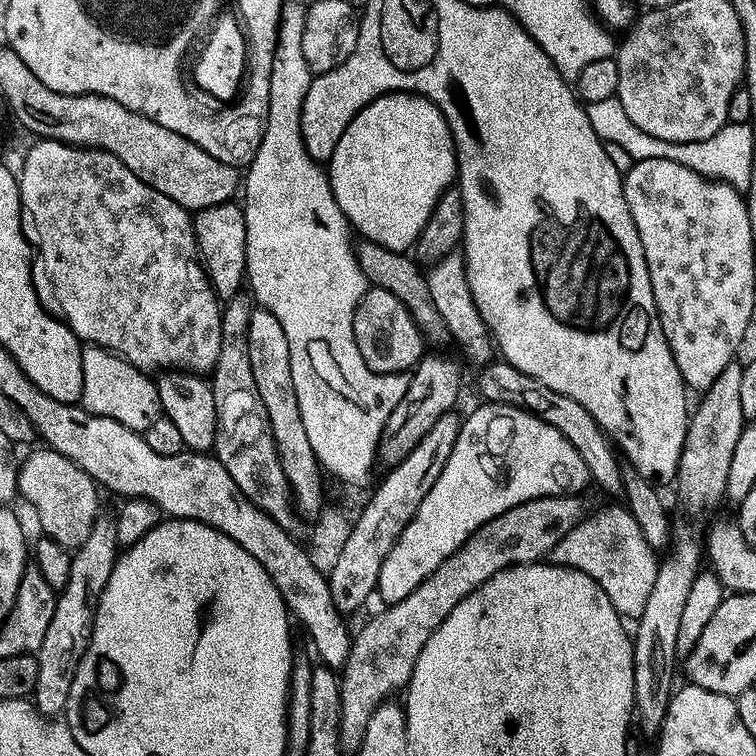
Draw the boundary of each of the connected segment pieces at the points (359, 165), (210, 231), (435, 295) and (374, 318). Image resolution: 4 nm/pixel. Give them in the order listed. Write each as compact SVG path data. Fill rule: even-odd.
M393 92L387 96L380 96L376 100L370 101L370 103L353 118L350 122L350 126L346 126L342 130L342 134L338 138L338 142L332 151L332 158L327 161L326 171L334 198L342 210L342 214L348 220L349 225L351 225L357 233L360 231L362 234L361 237L363 237L364 240L374 242L378 246L386 246L386 250L407 253L409 249L415 245L416 239L422 234L422 230L430 218L430 210L434 210L434 206L438 202L440 195L443 194L447 188L453 187L454 181L457 179L456 144L452 140L446 118L425 96L418 96L411 92Z
M229 202L218 206L206 206L193 215L192 229L200 262L208 273L212 289L221 301L231 300L246 284L246 218L239 203Z
M455 250L442 259L435 261L429 268L431 270L428 270L426 275L430 298L433 299L438 314L443 316L449 335L451 335L453 341L456 340L465 356L476 364L475 366L491 363L494 358L494 342L484 324L484 320L480 316L480 312L477 310L473 295L470 294L469 279L466 278L463 255Z
M369 287L358 302L352 319L354 342L358 346L358 354L362 354L362 362L375 372L407 373L419 363L425 355L424 335L418 330L410 310L390 290Z

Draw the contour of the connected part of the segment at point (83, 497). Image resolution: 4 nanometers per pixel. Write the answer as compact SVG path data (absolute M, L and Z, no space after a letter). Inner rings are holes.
M33 447L33 452L24 461L19 461L16 474L19 495L22 500L24 496L25 502L36 511L41 530L54 543L61 544L67 550L78 549L86 538L90 538L90 530L101 511L98 485L70 458L58 454L53 448L39 447Z

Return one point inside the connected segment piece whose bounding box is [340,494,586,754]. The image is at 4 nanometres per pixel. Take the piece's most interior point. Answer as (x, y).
(383, 655)

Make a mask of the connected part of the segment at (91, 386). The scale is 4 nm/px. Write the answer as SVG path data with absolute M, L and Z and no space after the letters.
M95 346L82 351L82 406L93 416L112 418L141 434L162 414L155 379L146 378L145 373L116 353Z

